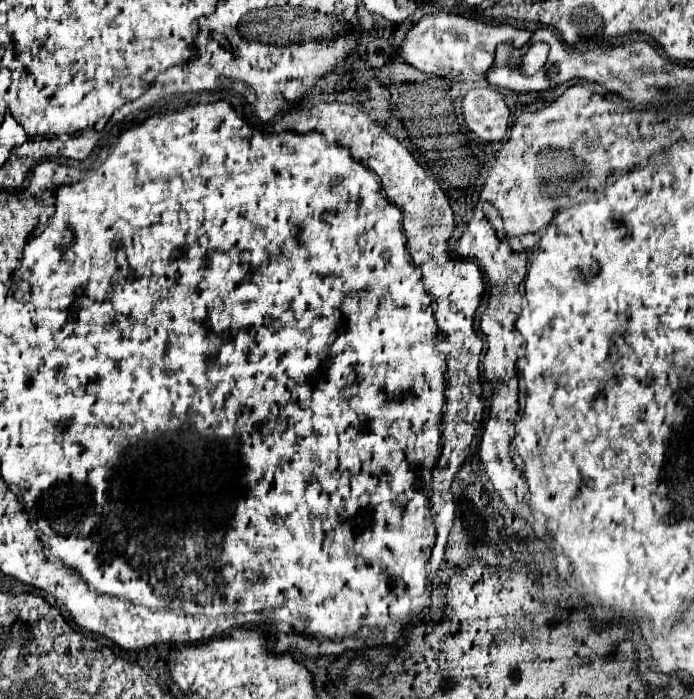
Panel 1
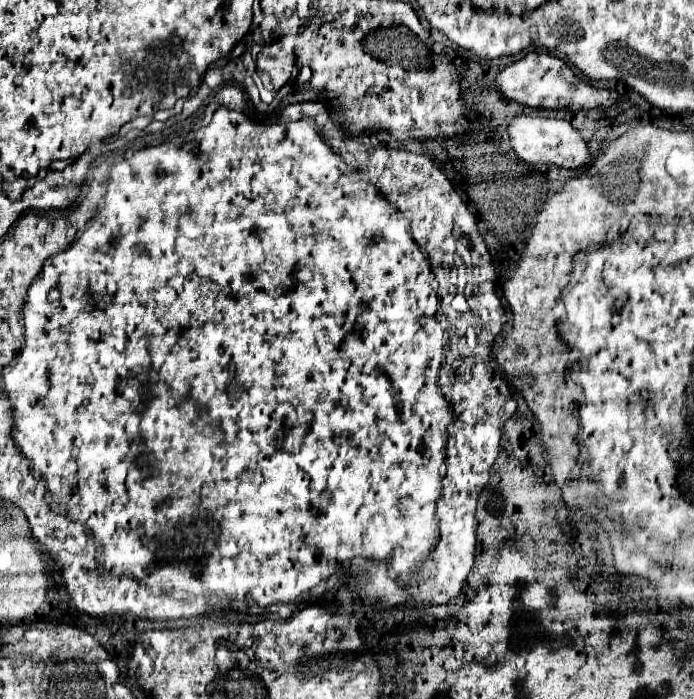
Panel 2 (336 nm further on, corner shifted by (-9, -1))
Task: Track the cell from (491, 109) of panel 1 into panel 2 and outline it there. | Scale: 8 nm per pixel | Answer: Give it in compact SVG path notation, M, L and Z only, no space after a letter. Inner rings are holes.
M517 117L507 127L507 133L511 137L515 153L529 163L553 163L569 171L579 171L583 167L591 165L591 155L585 139L571 127L567 121L559 119L545 119L545 117Z

